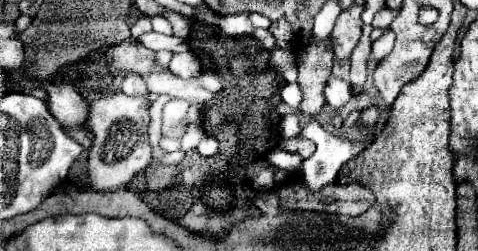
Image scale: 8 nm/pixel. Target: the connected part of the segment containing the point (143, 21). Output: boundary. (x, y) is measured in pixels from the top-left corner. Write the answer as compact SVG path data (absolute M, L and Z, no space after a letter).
M141 16L136 24L131 28L131 37L138 39L142 33L149 32L152 30L151 18L148 16Z

